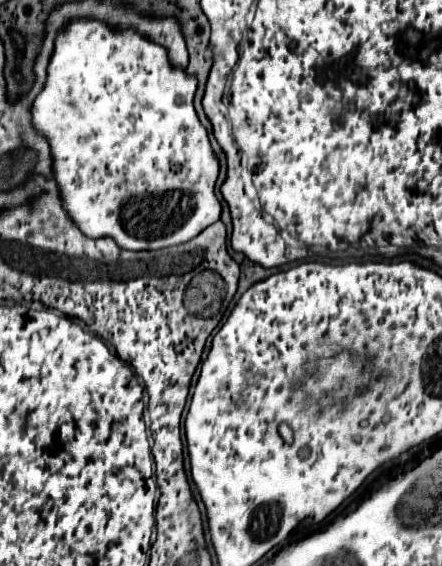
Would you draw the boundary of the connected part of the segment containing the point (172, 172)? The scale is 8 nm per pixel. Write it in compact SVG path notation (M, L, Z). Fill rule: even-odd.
M77 16L65 20L61 30L55 36L53 54L47 64L47 80L43 90L35 96L29 114L31 114L31 126L33 130L43 136L51 146L51 160L53 160L53 178L59 188L59 196L63 202L63 208L67 216L73 220L73 224L89 238L113 238L117 246L125 250L159 250L175 244L183 244L191 238L195 238L203 228L217 222L221 216L221 204L215 198L215 182L219 176L219 160L213 152L213 146L209 142L207 130L201 124L195 106L193 96L197 90L197 76L189 74L187 68L175 66L169 60L167 48L155 44L147 36L139 34L133 28L121 30L111 26L105 20L91 18L91 16Z

